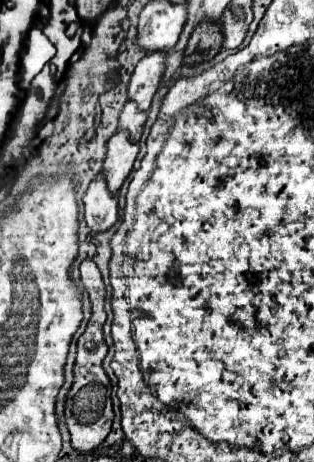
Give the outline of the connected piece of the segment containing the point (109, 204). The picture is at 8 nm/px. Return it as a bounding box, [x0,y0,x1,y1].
[85,174,117,232]

